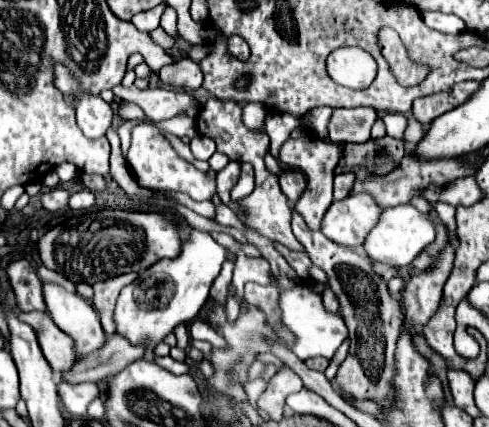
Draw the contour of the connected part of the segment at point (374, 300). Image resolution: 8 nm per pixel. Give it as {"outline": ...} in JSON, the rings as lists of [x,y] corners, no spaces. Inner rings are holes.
{"outline":[[[293,213],[293,233],[307,249],[313,265],[321,267],[327,273],[327,285],[337,295],[339,315],[341,319],[345,319],[345,325],[349,329],[351,343],[349,353],[337,373],[339,387],[351,393],[355,399],[375,399],[377,403],[385,405],[385,401],[391,399],[389,379],[393,379],[395,373],[393,353],[403,323],[403,309],[399,299],[391,297],[387,283],[373,271],[371,259],[367,259],[367,255],[363,255],[361,251],[337,245],[329,241],[321,231],[311,231],[297,213]]]}

